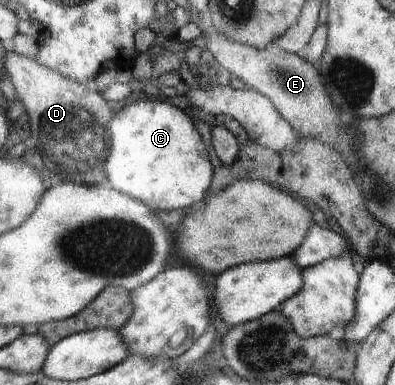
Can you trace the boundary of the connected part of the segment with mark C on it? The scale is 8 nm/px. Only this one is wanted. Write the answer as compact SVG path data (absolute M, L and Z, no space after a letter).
M166 99L139 100L119 110L111 120L111 137L105 184L116 192L147 200L155 212L189 208L205 196L213 180L207 148L191 118Z

